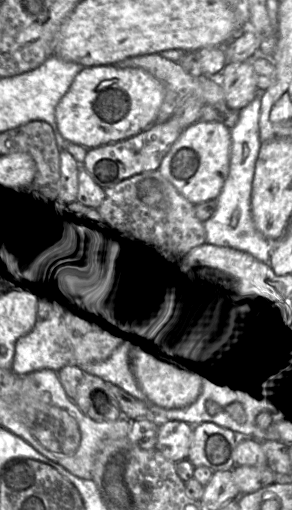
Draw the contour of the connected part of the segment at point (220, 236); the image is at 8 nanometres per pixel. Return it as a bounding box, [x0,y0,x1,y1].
[204,94,274,263]

